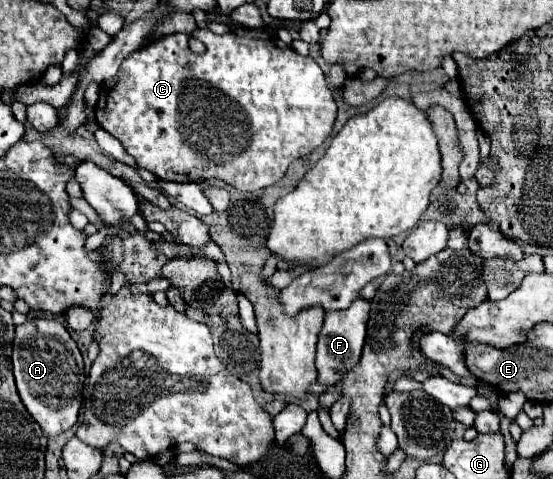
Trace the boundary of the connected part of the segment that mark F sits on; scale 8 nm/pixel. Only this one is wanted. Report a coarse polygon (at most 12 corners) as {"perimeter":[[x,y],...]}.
{"perimeter":[[370,301],[328,311],[318,383],[334,385],[362,353]]}

